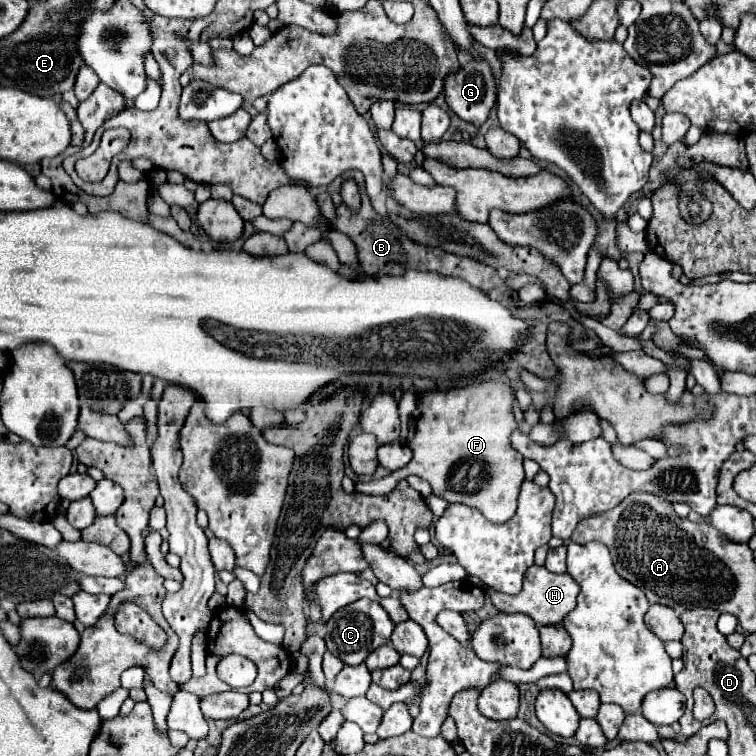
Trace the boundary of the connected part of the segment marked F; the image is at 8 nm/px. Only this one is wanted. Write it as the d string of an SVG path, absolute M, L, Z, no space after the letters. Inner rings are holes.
M495 380L471 382L467 386L449 390L421 392L406 439L413 452L411 462L401 470L387 474L385 478L357 482L355 490L363 494L383 496L387 492L393 492L399 480L415 474L431 484L435 496L447 502L479 508L479 512L489 522L507 522L517 510L519 486L525 480L523 456L519 456L519 452L515 452L509 442L511 432L517 428L511 412L511 402L511 388Z

